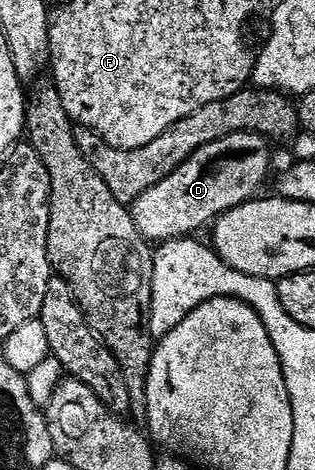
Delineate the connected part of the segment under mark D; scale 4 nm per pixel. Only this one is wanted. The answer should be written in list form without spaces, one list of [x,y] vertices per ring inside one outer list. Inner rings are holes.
[[[233,134],[212,144],[204,144],[204,148],[192,152],[192,156],[188,156],[188,160],[184,160],[184,164],[172,172],[172,176],[164,176],[156,188],[148,188],[148,192],[144,192],[144,196],[132,204],[136,228],[151,244],[173,242],[176,238],[197,235],[201,226],[209,227],[222,214],[251,201],[261,191],[258,189],[270,170],[270,146],[271,143],[258,134]]]

